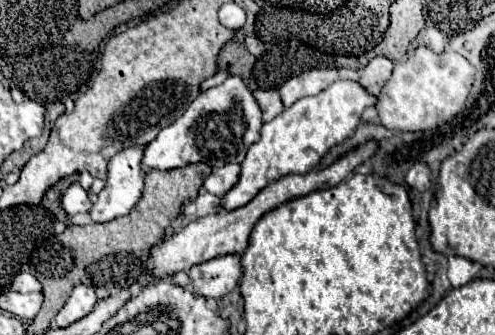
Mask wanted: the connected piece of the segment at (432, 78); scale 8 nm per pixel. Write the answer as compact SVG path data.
M418 47L406 61L396 63L392 77L386 81L378 95L378 115L386 129L398 131L426 131L448 123L458 115L466 103L474 83L476 69L456 51L434 53L428 47Z

